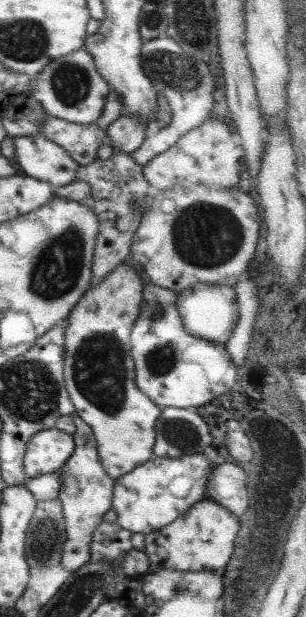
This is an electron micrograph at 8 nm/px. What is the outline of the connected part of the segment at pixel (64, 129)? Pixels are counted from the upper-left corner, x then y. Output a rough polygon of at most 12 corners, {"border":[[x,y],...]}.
{"border":[[47,115],[40,134],[80,165],[98,158],[106,132]]}

